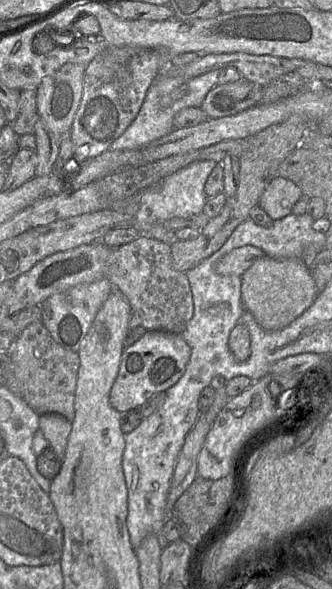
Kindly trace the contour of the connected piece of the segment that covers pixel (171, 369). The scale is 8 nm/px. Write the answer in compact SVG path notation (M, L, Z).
M147 331L136 343L123 349L118 375L111 387L110 404L120 413L139 408L155 394L174 386L185 373L191 348L181 334Z

